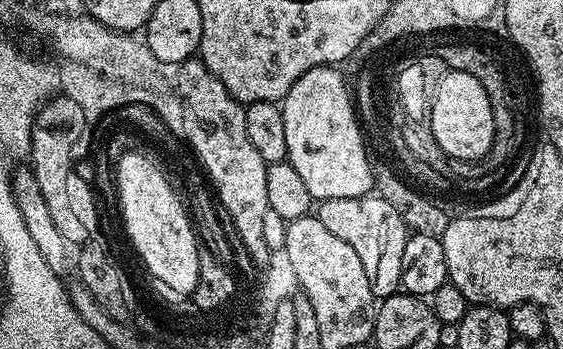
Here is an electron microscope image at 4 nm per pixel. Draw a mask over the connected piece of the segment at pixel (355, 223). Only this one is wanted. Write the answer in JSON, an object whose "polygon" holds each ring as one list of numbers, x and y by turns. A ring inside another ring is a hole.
{"polygon":[[376,194,357,198,329,198,318,201,317,215,320,222,337,238,344,240,361,258,365,274,369,278,369,290,376,298,394,296,400,291,401,258,405,254,405,242,409,235,403,214]]}

